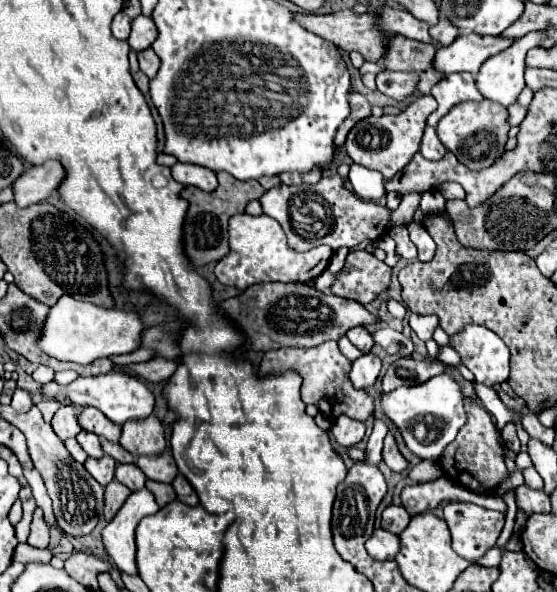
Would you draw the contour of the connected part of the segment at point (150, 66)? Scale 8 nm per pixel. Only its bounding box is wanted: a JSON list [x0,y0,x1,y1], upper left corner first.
[137,48,159,78]

